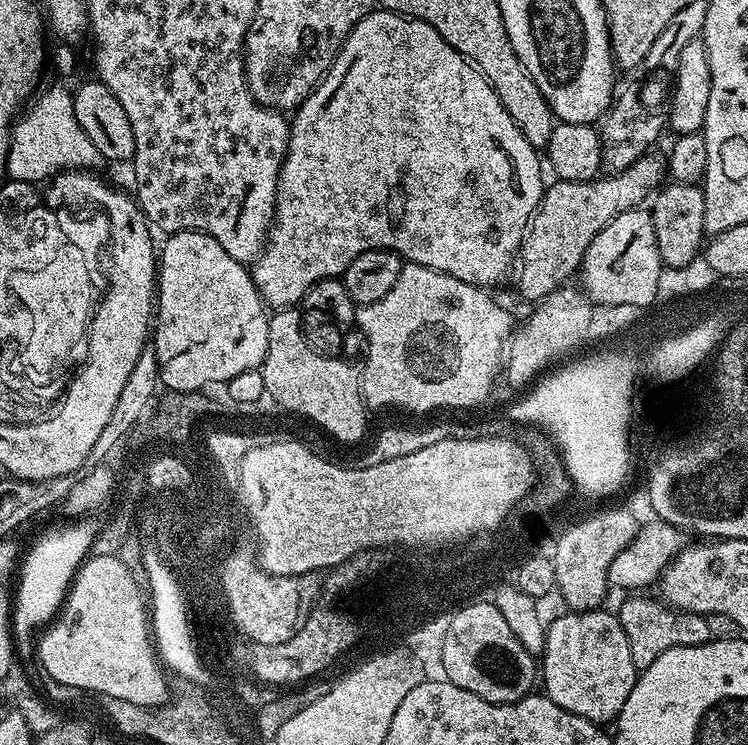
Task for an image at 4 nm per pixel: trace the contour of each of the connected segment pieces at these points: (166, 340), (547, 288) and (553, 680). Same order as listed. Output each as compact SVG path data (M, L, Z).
M174 232L165 240L168 241L162 244L158 252L158 307L154 312L154 347L160 367L161 385L165 389L173 388L172 392L176 394L198 392L201 389L204 390L204 380L208 379L213 384L215 379L219 379L222 385L227 385L228 381L234 379L238 374L242 374L246 370L260 368L268 353L270 312L264 301L260 299L260 291L256 289L251 271L234 258L230 258L230 254L226 254L226 250L222 250L222 246L218 246L216 239L207 236L204 232Z
M652 155L639 156L625 172L595 180L557 179L552 182L556 184L549 183L545 187L544 197L528 223L528 231L524 233L518 253L520 277L516 280L516 288L526 299L539 302L556 288L567 285L571 281L568 279L577 275L594 234L618 218L618 214L641 207L644 199L648 195L651 197L665 183L665 157Z
M571 610L565 611L565 616L560 616L556 621L547 625L544 633L544 650L542 653L542 684L544 680L543 691L554 702L558 702L558 706L562 706L562 710L570 710L570 714L578 714L578 718L586 718L590 722L599 724L601 726L608 726L615 721L616 717L620 715L622 706L626 706L626 698L630 698L630 690L634 690L636 685L636 678L638 670L634 666L634 658L630 658L630 642L626 642L626 630L622 630L620 625L619 615L615 611L604 612L605 610L593 610L590 612L573 612Z

